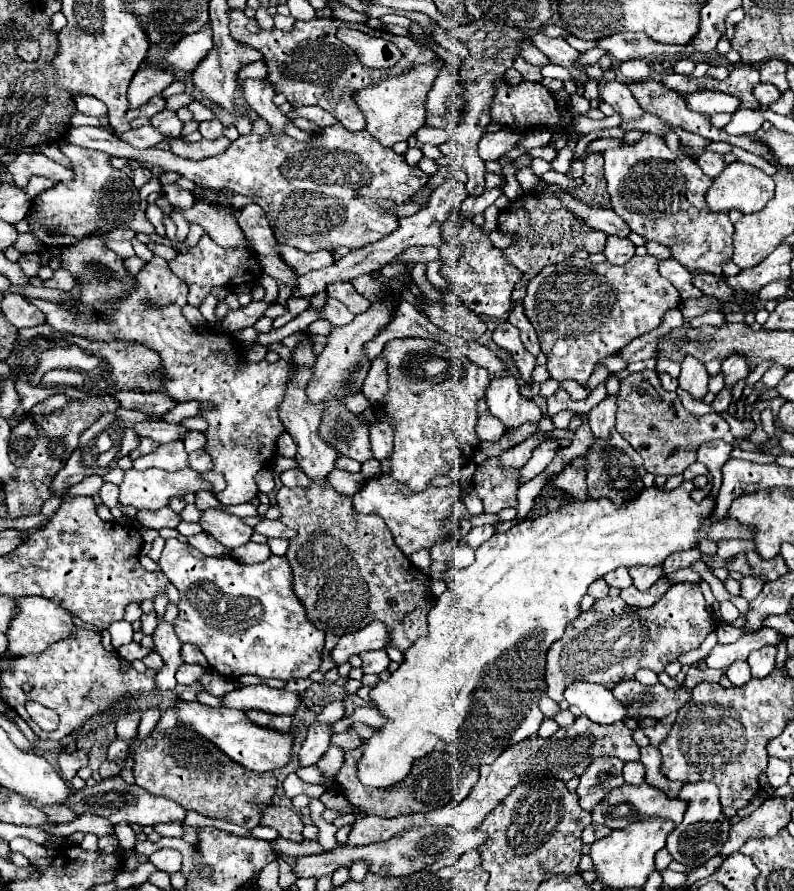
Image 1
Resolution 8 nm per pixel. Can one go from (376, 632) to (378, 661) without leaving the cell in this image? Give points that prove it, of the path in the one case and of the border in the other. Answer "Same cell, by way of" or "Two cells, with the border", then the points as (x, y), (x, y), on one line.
Two cells, with the border (360, 656), (361, 654), (364, 654), (364, 651), (373, 651), (386, 648)

